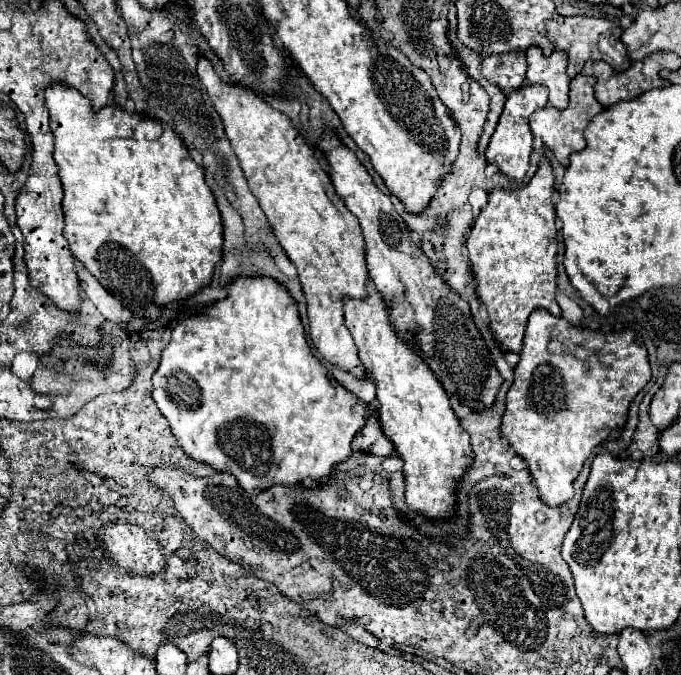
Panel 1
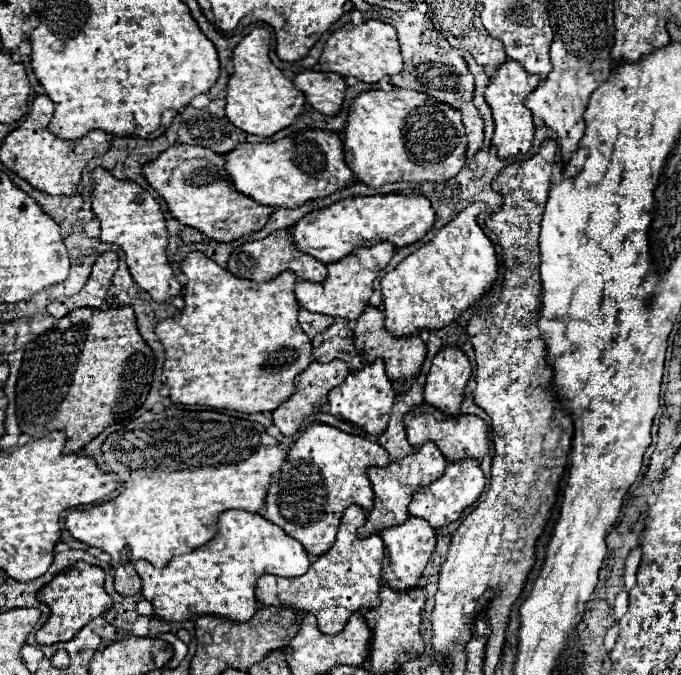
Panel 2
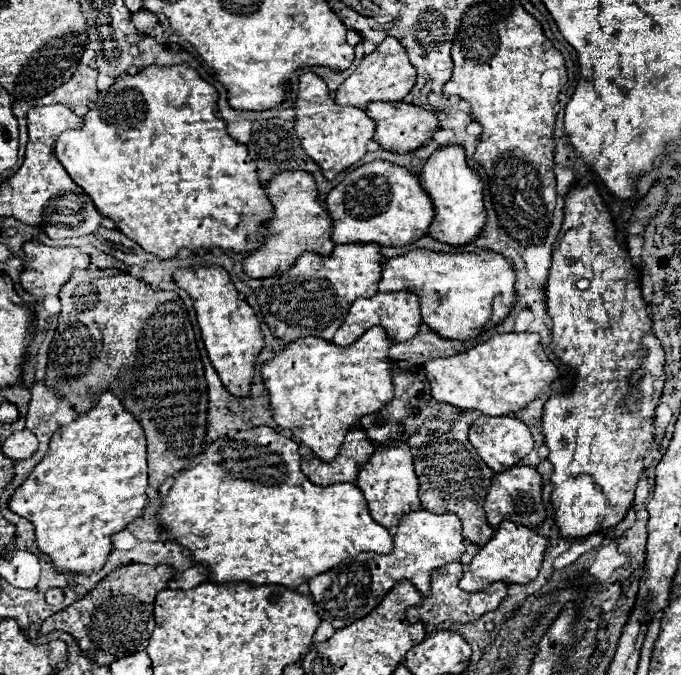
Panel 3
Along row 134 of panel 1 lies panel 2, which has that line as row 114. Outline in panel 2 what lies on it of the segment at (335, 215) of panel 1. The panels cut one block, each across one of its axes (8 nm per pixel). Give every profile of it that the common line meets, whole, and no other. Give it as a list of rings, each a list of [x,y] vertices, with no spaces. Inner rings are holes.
[[[264,28],[252,30],[244,40],[236,46],[232,54],[234,62],[234,74],[228,80],[228,96],[226,96],[226,116],[228,120],[238,126],[240,130],[256,136],[274,136],[276,132],[288,128],[294,124],[304,106],[306,106],[306,96],[296,90],[290,78],[278,70],[270,56],[270,32]]]

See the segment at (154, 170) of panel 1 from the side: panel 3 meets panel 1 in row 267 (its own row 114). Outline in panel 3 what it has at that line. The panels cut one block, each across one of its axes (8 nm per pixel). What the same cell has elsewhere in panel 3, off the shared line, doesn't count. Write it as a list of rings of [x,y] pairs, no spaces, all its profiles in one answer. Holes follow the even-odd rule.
[[[174,64],[174,66],[146,66],[138,74],[126,74],[118,76],[114,84],[108,90],[102,90],[100,96],[92,102],[88,114],[82,118],[84,126],[66,130],[58,136],[54,154],[62,162],[62,166],[68,170],[72,180],[84,188],[84,192],[94,200],[98,212],[110,220],[116,222],[116,228],[124,232],[130,240],[138,242],[146,252],[156,254],[158,258],[174,258],[180,248],[190,248],[196,252],[198,248],[212,250],[212,248],[228,248],[238,254],[252,252],[260,248],[264,234],[266,234],[266,222],[272,218],[272,204],[266,198],[266,192],[262,188],[260,176],[256,174],[256,164],[248,156],[248,150],[244,144],[234,142],[226,132],[226,122],[222,118],[216,118],[216,102],[218,92],[214,86],[204,82],[196,70],[192,70],[188,64]]]

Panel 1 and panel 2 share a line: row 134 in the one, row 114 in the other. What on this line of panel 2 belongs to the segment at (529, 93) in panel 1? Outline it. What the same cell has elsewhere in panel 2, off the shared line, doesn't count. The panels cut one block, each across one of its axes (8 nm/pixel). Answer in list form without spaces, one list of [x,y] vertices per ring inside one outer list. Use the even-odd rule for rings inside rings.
[[[508,60],[496,66],[496,74],[490,78],[490,84],[484,90],[484,98],[492,108],[492,116],[494,116],[492,144],[498,148],[500,158],[526,154],[532,148],[532,136],[534,136],[532,112],[528,112],[524,100],[538,84],[540,84],[540,76],[532,76],[530,72],[524,72],[524,68],[516,64],[516,60]]]

